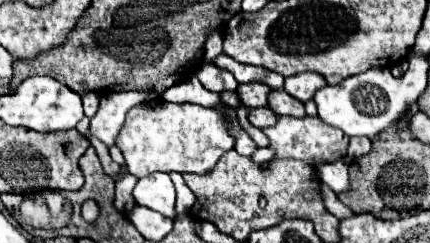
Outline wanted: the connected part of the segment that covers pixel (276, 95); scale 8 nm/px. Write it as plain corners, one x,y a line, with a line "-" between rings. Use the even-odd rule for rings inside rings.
272,90
270,96
268,96
268,106
270,106
278,116
284,116
282,112
294,112
292,116
296,116
296,118
306,116
304,104
300,104
300,100
292,98
286,90

